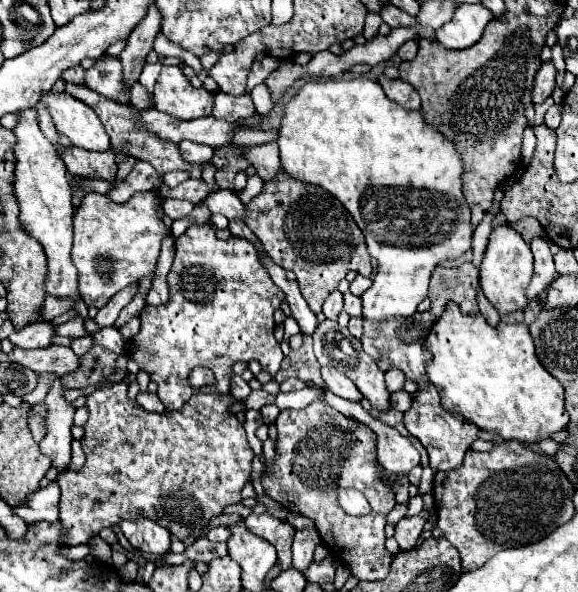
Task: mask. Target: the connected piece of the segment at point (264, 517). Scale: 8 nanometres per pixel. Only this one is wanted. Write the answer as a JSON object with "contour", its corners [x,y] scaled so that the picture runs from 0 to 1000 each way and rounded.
{"contour":[[[433,868],[426,875],[429,895],[436,895],[443,905],[464,912],[481,929],[481,949],[488,963],[505,959],[505,905],[509,892],[498,882],[488,882],[467,868]]]}

